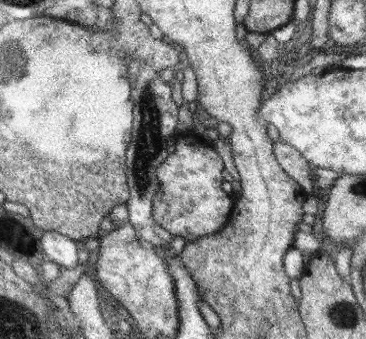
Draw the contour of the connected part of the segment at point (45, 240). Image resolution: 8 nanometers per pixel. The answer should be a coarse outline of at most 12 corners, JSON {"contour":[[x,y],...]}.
{"contour":[[56,231],[40,237],[43,258],[77,266],[78,245]]}

